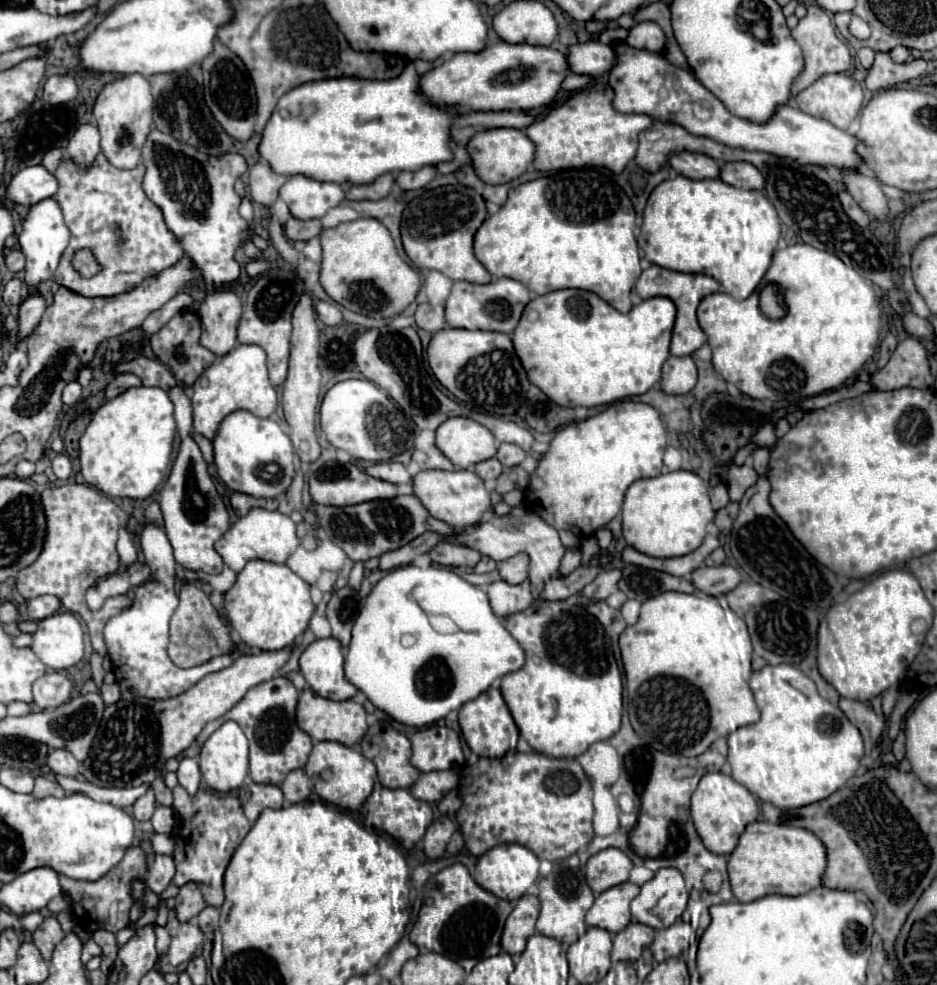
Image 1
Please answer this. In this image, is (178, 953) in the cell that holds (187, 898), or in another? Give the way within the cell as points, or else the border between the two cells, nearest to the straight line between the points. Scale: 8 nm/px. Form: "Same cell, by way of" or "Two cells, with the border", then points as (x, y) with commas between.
Two cells, with the border (175, 910), (175, 912), (177, 913), (177, 918), (181, 922), (195, 920)

